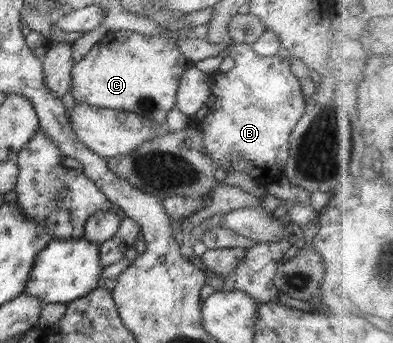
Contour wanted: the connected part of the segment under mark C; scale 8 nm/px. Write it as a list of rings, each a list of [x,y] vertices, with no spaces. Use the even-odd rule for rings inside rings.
[[[123,30],[119,33],[111,33],[107,38],[97,42],[90,51],[85,54],[85,56],[80,61],[74,61],[72,70],[71,70],[71,83],[70,89],[73,95],[73,99],[76,103],[83,102],[91,107],[99,108],[111,108],[126,112],[135,112],[140,116],[146,117],[147,119],[155,120],[160,124],[163,124],[166,120],[167,114],[176,106],[176,91],[179,85],[180,77],[182,73],[189,67],[195,65],[195,62],[187,59],[179,50],[178,45],[176,45],[176,40],[167,38],[165,36],[147,36],[131,30]]]

